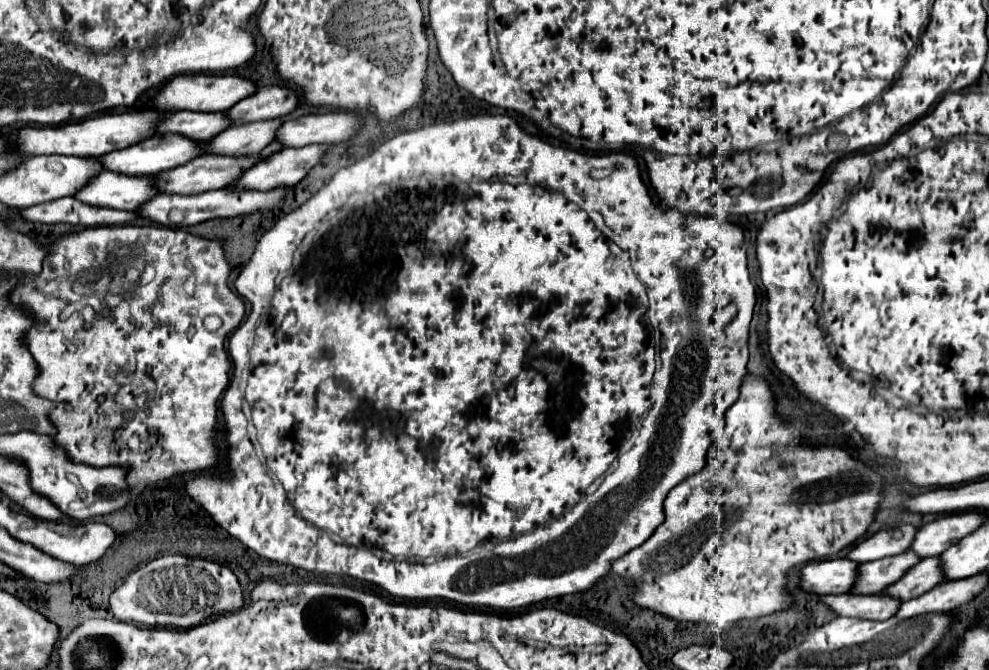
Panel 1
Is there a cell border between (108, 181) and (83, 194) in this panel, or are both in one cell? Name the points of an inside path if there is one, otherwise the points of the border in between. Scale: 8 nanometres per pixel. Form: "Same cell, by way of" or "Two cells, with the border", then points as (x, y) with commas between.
Same cell, by way of (95, 192)

